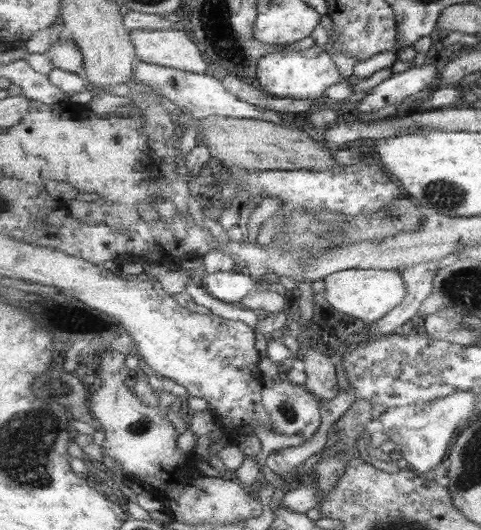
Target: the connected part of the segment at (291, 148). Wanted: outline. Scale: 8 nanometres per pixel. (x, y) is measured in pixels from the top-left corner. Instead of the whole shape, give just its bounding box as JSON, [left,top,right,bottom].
[198,115,340,171]

